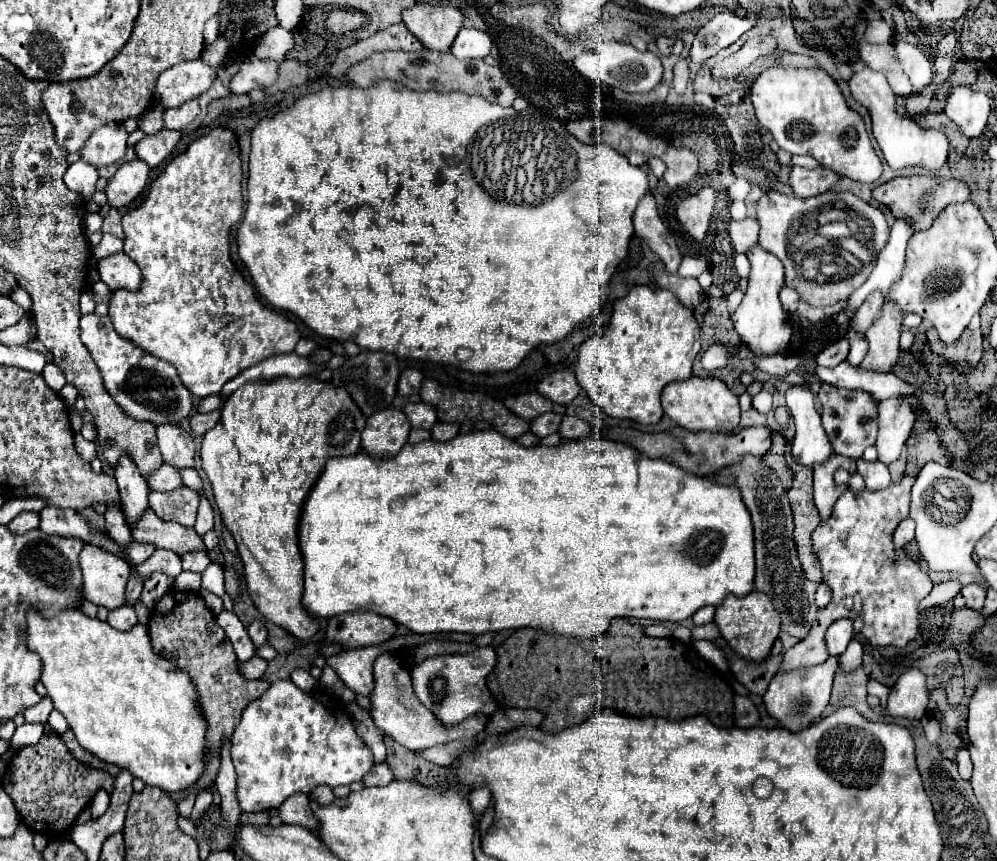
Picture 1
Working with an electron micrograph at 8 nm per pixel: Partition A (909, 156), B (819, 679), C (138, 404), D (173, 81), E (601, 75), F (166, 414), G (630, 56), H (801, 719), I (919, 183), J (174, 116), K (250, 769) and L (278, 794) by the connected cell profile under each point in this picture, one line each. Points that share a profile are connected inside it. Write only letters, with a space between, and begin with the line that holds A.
A
B H
C F
D
E G
I
J
K L

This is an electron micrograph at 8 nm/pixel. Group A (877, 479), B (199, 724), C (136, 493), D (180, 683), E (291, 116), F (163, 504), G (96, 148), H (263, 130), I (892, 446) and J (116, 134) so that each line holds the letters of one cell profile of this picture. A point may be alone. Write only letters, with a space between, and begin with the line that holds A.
A
B D
C
E H
F
G J
I

